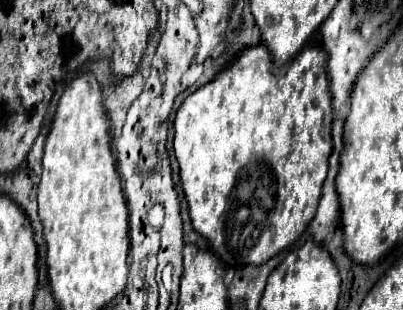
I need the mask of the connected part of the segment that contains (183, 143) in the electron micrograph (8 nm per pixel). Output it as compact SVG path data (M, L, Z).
M258 43L254 47L246 47L238 59L228 65L224 71L220 71L212 81L196 89L192 95L188 95L182 105L176 111L174 119L174 153L180 165L180 179L182 187L186 193L186 201L190 207L190 217L194 229L204 235L212 249L218 253L220 261L226 267L242 267L242 265L260 265L266 263L270 257L292 245L306 225L310 223L312 215L316 213L320 193L322 193L322 183L328 173L328 157L332 153L332 93L328 87L328 73L326 73L326 61L328 61L328 51L322 45L308 45L298 53L290 63L286 65L276 65L268 47L264 43Z

